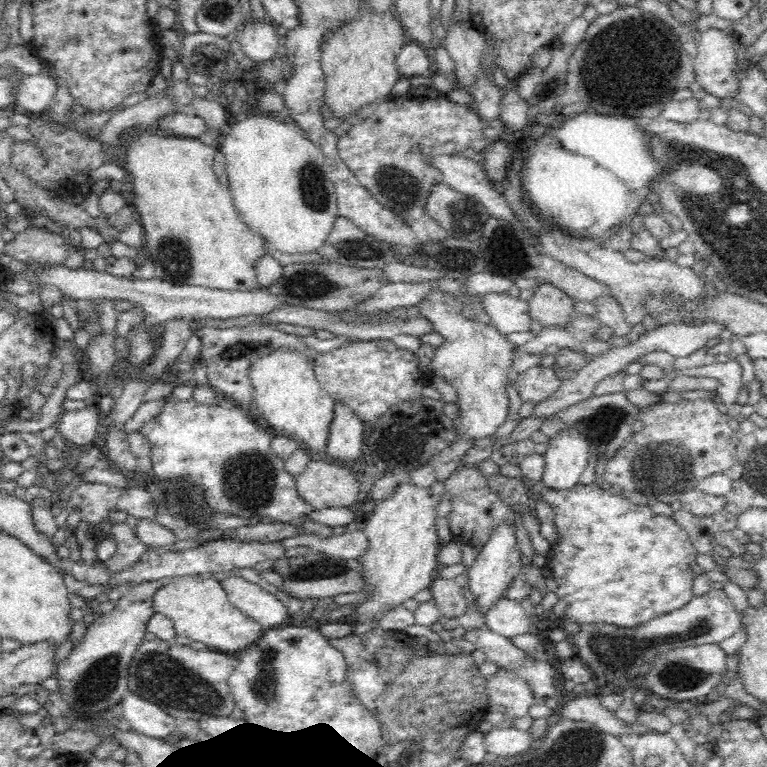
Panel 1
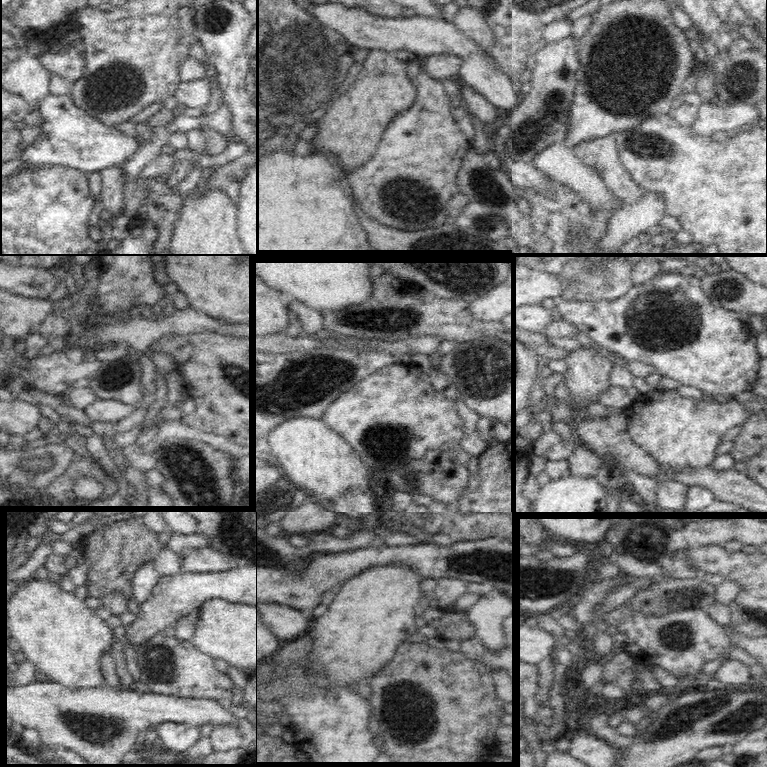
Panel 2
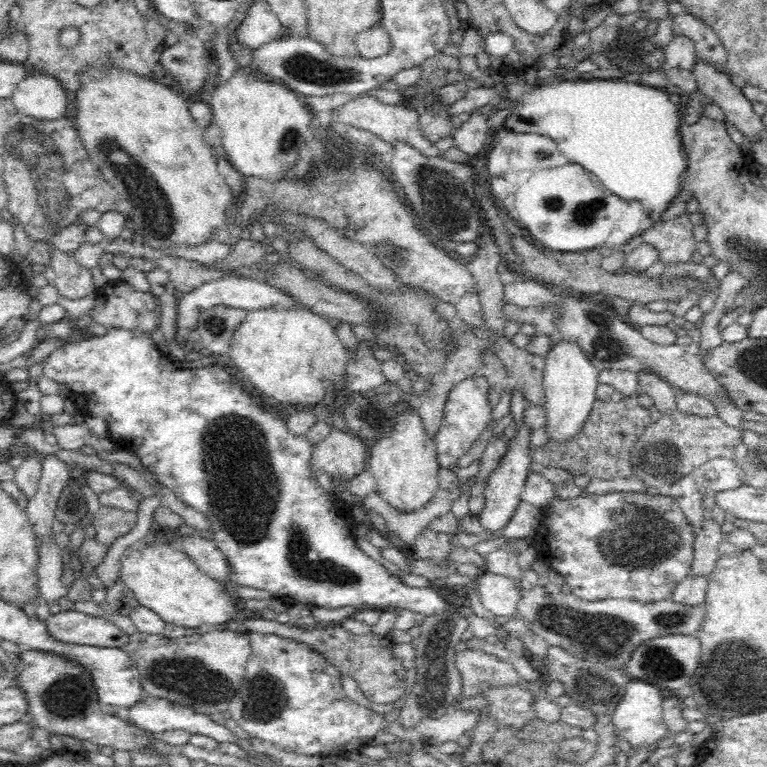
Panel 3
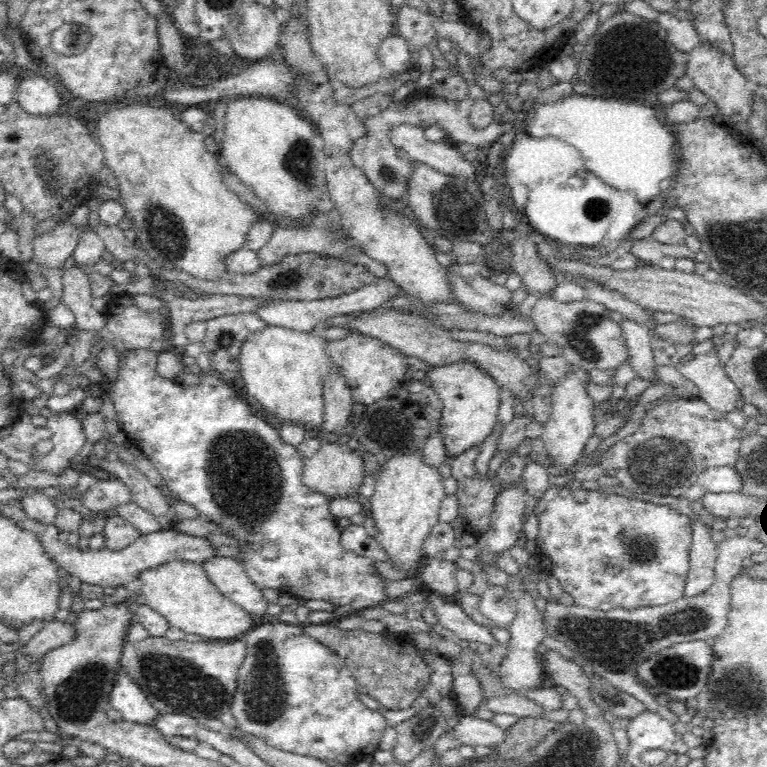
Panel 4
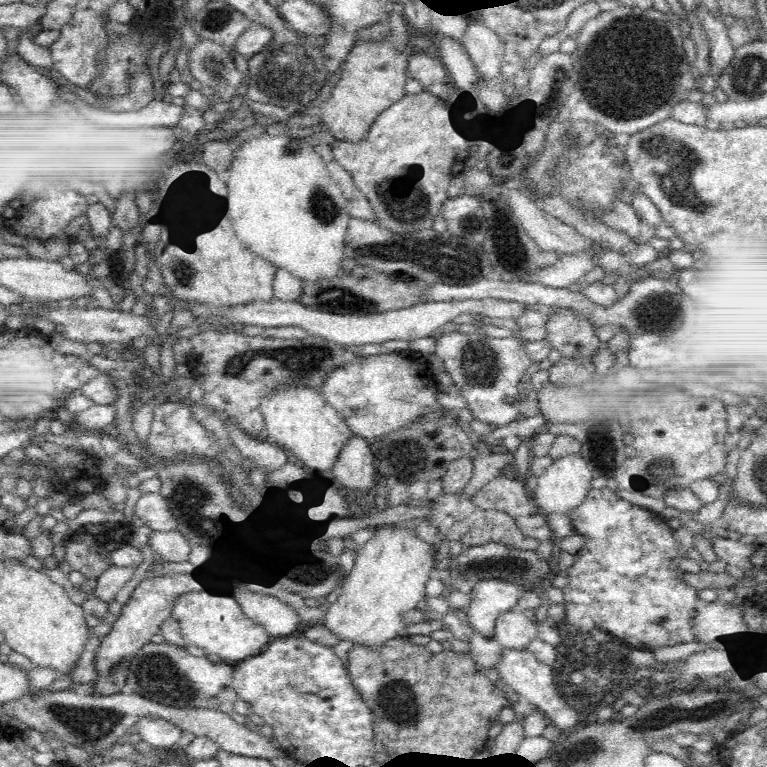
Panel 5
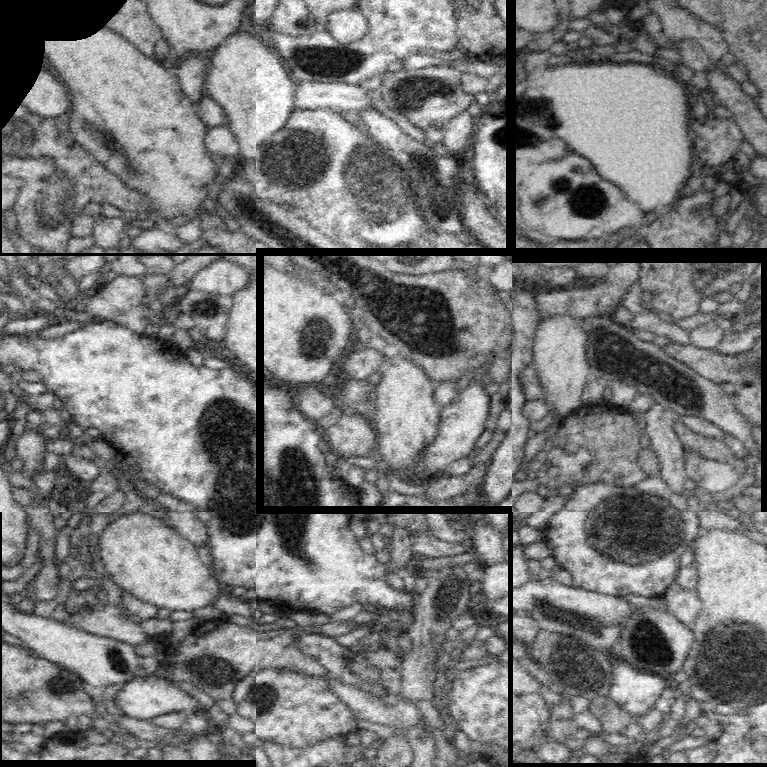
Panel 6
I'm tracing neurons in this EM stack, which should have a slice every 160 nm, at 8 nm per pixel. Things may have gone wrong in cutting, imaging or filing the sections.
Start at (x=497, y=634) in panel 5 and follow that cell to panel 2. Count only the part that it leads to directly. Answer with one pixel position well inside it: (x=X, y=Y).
(x=530, y=644)

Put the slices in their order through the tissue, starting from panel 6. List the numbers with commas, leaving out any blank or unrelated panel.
6, 3, 4, 1, 5, 2

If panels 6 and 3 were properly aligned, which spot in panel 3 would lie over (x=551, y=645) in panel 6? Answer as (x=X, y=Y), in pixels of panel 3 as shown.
(x=549, y=649)

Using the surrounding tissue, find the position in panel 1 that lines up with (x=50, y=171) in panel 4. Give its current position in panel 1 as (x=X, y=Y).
(x=50, y=171)

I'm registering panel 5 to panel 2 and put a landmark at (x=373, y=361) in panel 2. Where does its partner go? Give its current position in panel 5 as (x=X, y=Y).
(x=374, y=354)

